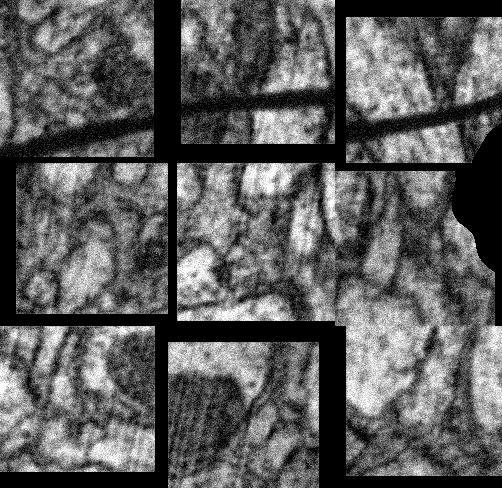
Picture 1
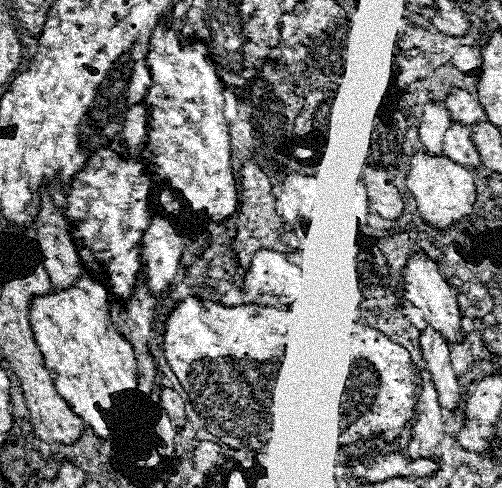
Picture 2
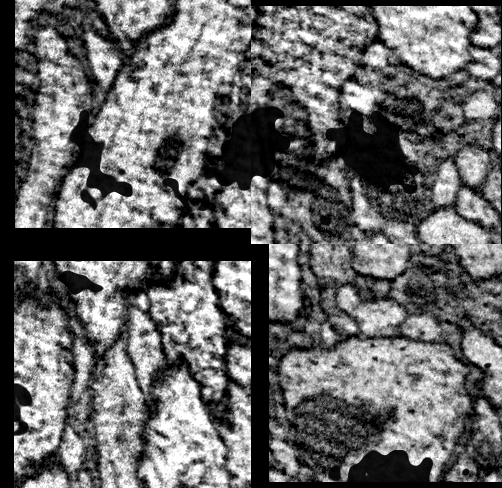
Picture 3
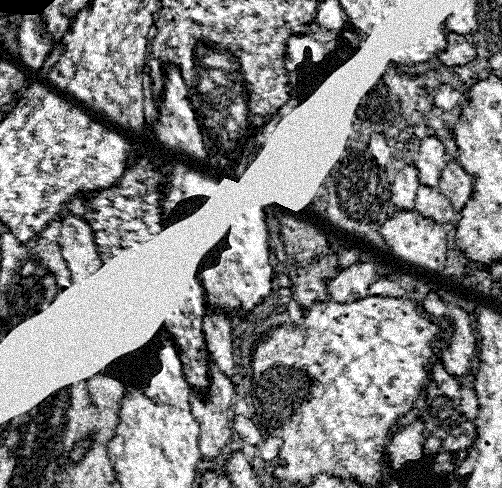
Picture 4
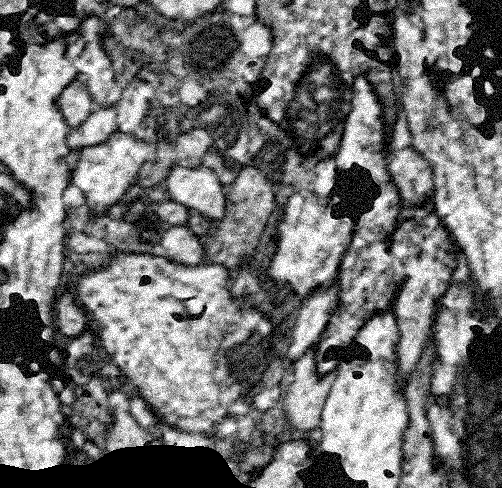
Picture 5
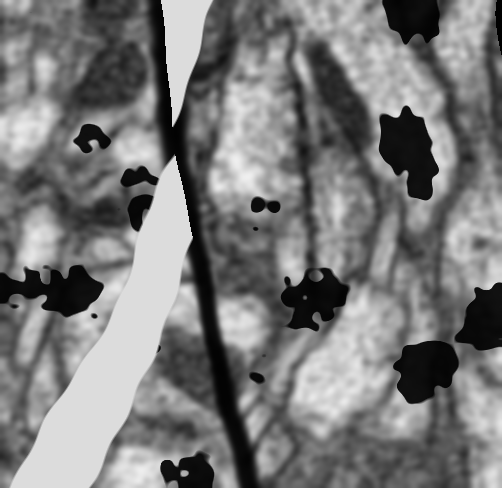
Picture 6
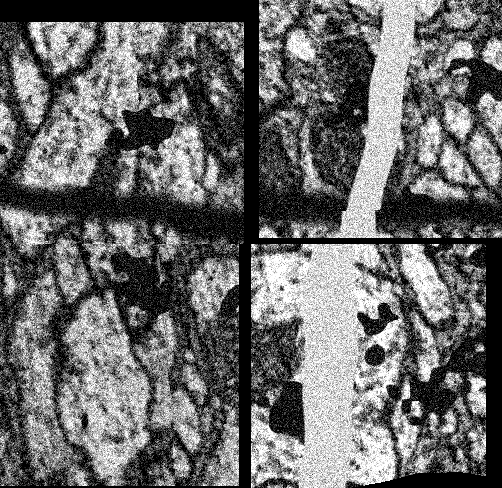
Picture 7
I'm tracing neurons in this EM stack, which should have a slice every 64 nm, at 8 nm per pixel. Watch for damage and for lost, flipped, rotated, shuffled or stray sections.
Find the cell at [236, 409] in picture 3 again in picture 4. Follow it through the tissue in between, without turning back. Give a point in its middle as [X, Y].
[215, 431]

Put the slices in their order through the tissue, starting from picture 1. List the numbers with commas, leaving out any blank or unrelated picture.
1, 2, 6, 7, 3, 4, 5

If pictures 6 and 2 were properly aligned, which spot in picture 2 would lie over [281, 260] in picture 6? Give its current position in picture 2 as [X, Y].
[171, 271]

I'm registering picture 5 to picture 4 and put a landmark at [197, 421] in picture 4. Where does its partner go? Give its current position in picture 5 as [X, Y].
[332, 381]

